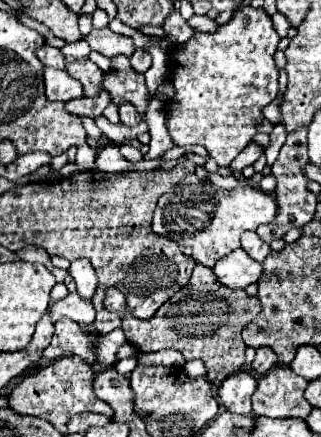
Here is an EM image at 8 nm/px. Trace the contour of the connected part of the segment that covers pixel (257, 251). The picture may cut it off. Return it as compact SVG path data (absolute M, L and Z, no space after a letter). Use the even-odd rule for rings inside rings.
M254 231L242 233L242 249L244 249L252 259L256 259L256 261L264 261L264 259L268 257L268 253L270 253L270 245L264 243L264 241L258 237L258 233L254 233Z

